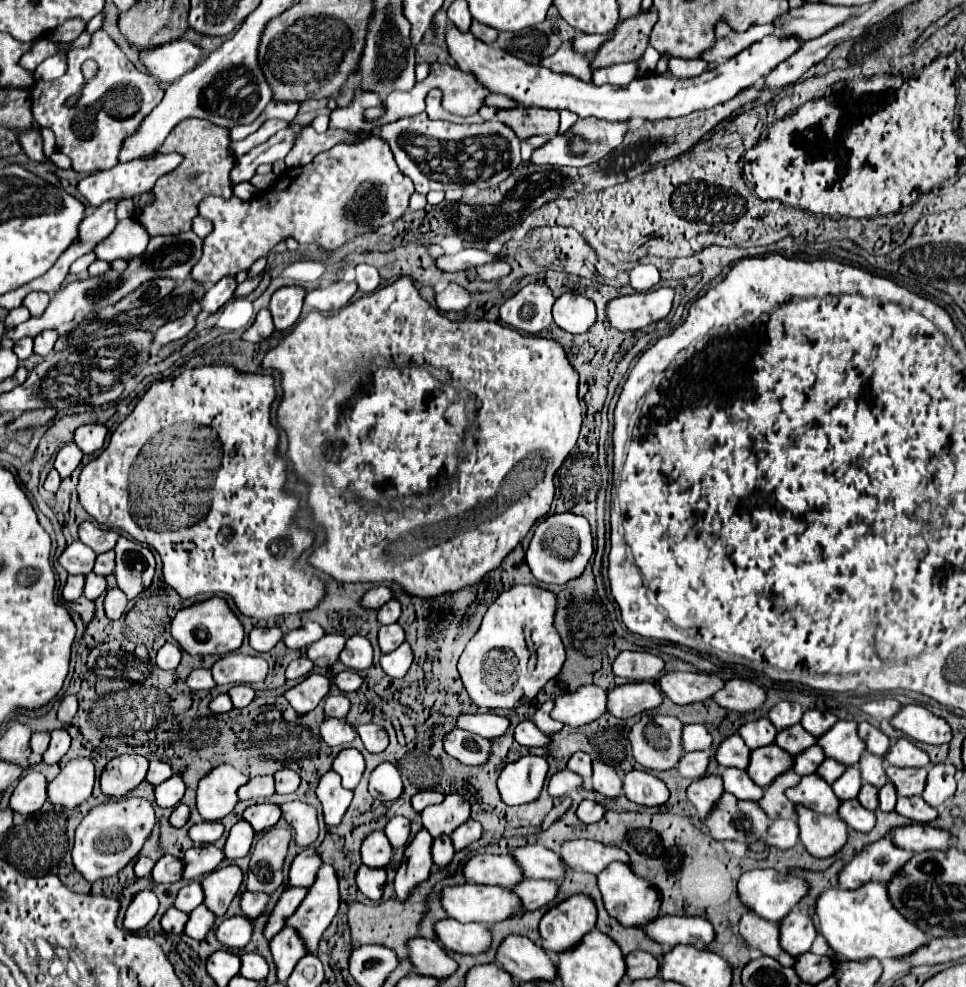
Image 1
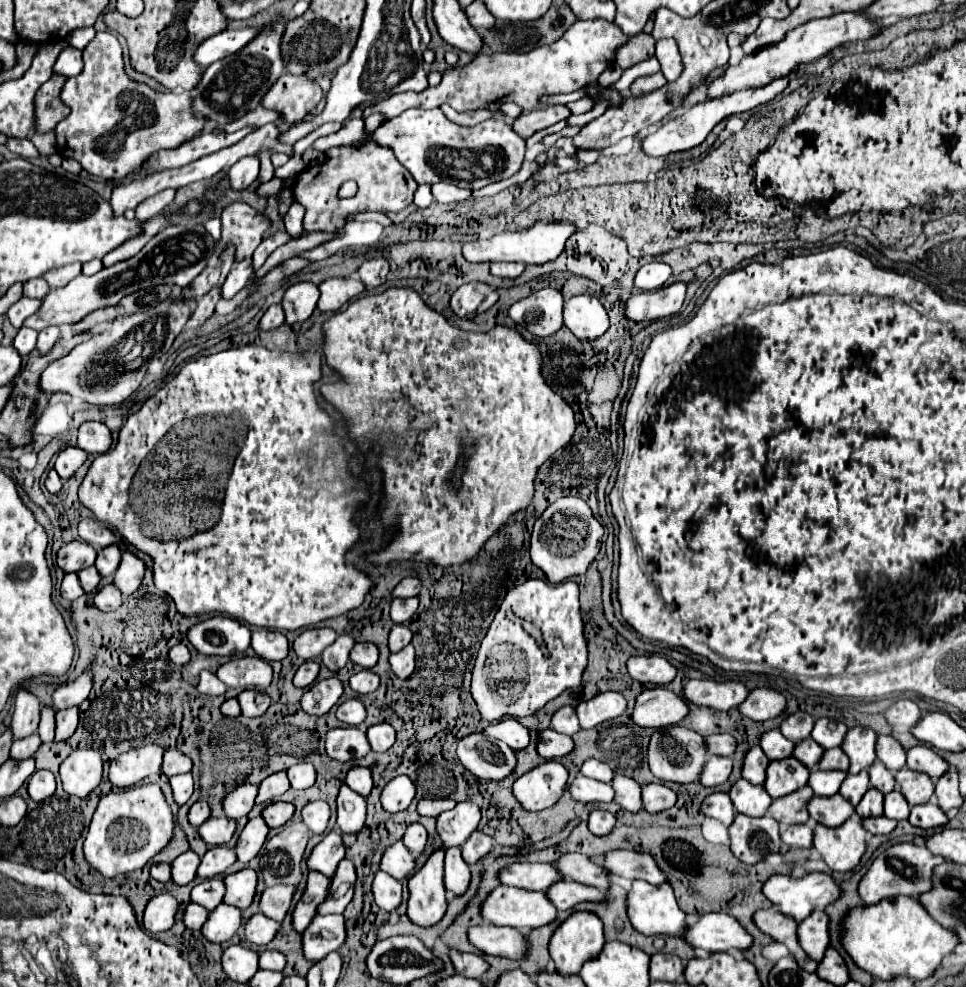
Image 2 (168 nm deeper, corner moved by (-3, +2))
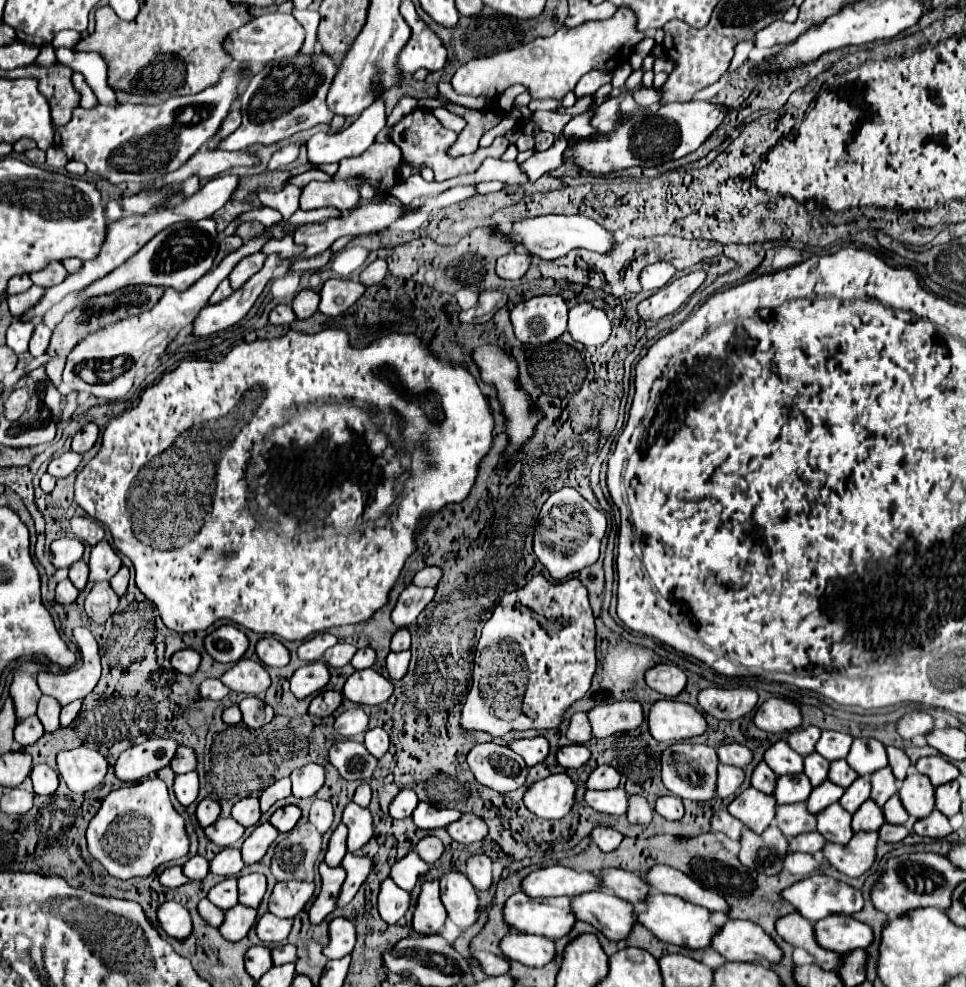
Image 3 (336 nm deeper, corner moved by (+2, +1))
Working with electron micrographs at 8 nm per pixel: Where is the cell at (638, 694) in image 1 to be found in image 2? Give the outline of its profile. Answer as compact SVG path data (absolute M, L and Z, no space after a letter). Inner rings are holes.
M656 686L652 690L644 690L636 698L636 708L632 720L642 728L668 728L676 726L690 714L688 702L668 688Z

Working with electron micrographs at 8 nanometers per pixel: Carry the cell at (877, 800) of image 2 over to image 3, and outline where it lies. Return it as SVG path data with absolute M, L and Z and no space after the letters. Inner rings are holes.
M867 799L855 813L853 813L853 831L877 831L879 825L883 825L885 819L883 819L883 811L881 807Z

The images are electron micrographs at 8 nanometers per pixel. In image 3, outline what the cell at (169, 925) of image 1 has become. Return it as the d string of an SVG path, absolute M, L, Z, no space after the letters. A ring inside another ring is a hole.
M201 899L201 901L199 901L197 911L199 911L199 915L207 921L207 925L211 925L211 927L221 925L221 921L223 921L223 911L217 909L217 907L215 907L211 901L207 901L207 899Z

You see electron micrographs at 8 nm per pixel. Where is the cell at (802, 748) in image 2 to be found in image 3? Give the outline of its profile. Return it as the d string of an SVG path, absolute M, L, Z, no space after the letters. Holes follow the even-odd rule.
M809 753L803 757L803 773L809 777L811 785L819 785L821 781L825 781L827 771L829 761L825 761L825 757L821 757L819 753Z

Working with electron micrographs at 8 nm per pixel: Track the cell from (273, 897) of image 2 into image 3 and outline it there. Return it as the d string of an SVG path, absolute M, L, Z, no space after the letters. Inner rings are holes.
M303 881L277 883L269 897L269 913L281 919L295 917L303 909L303 905L311 899L313 889L315 889L313 883L303 883Z

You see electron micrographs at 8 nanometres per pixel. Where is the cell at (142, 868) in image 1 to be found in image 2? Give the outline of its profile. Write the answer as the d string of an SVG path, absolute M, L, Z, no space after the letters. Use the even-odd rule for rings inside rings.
M154 864L150 868L150 874L158 882L168 882L172 878L172 868L170 868L170 864Z

